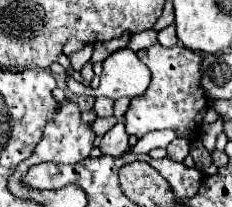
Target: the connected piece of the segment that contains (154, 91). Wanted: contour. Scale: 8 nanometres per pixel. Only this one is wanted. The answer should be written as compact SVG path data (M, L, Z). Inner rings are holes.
M159 43L143 49L137 57L151 71L151 85L139 97L131 99L131 105L125 113L125 127L129 135L141 139L145 133L155 129L173 129L179 137L193 139L201 125L201 115L207 111L207 99L201 87L201 55L189 51L187 47L163 47Z

